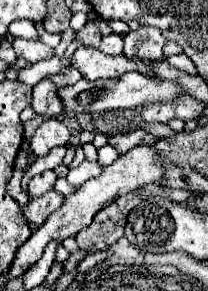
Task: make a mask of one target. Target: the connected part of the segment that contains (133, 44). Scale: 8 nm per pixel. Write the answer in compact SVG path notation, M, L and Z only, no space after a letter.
M142 25L136 31L130 31L124 35L124 55L126 57L140 57L140 59L150 59L150 61L162 61L162 47L166 39L156 27Z

